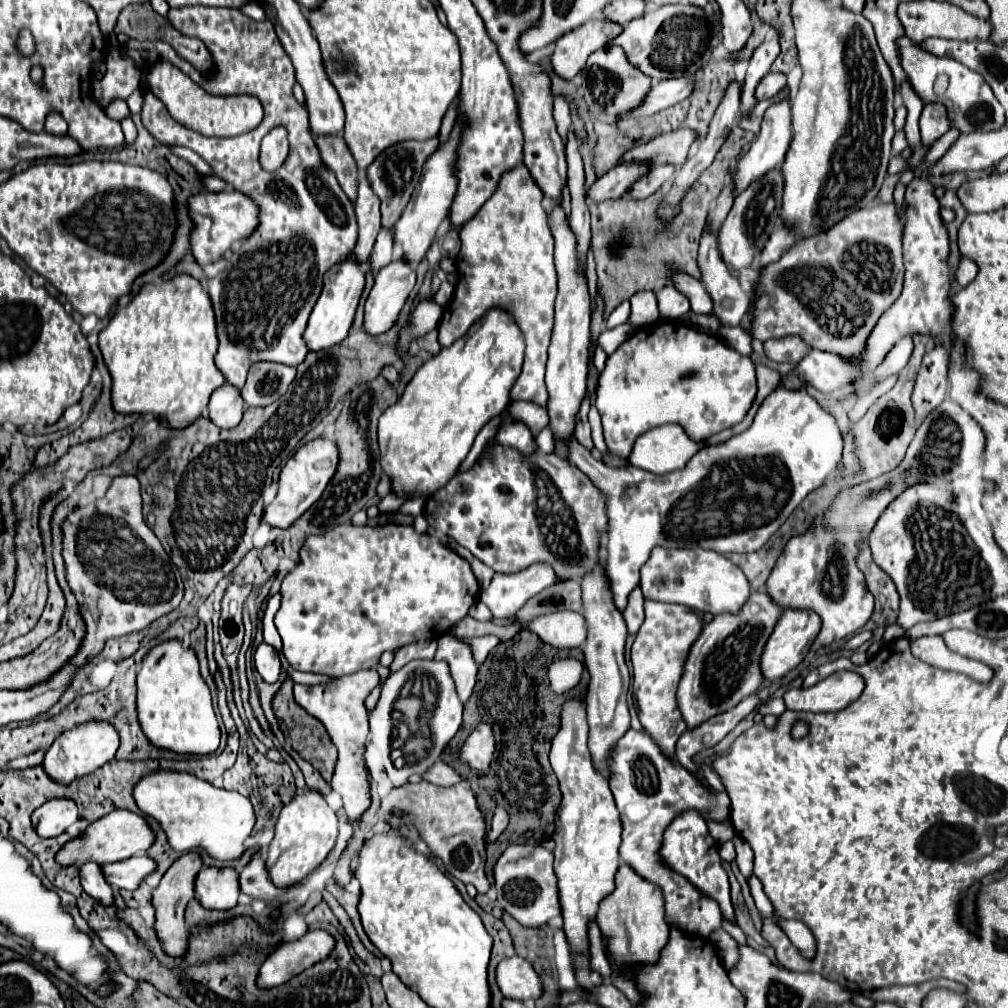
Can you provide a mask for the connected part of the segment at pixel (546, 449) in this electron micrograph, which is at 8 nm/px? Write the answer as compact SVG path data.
M549 426L545 427L535 438L535 442L539 450L543 453L551 453L554 451L554 437Z

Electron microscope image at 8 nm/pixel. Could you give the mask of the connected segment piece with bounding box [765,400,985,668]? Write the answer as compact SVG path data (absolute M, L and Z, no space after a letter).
M945 400L931 414L927 414L923 424L917 428L903 462L895 470L843 488L829 504L825 514L811 522L811 528L805 534L793 536L787 542L765 588L783 608L811 608L817 610L823 620L821 634L817 636L807 660L799 668L807 666L817 648L843 640L869 622L875 608L875 598L867 590L863 572L857 568L857 554L861 552L861 542L871 534L883 510L913 484L931 482L937 486L947 486L953 478L965 474L973 466L981 466L983 448L985 434L981 426L955 400Z

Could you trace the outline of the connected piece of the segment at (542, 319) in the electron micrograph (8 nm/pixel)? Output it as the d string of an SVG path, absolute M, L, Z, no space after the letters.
M517 164L515 168L501 174L493 196L483 204L477 216L459 230L459 238L461 238L461 252L457 256L459 280L455 284L453 300L449 302L449 306L445 308L441 316L437 332L439 332L439 344L447 348L455 340L465 336L467 330L473 326L473 322L485 316L491 308L501 308L509 312L515 324L521 328L525 336L525 344L527 344L523 370L511 388L511 400L527 400L527 402L547 408L545 371L547 348L549 348L551 330L553 330L553 304L555 304L553 298L557 296L557 274L555 274L555 264L553 264L553 236L547 224L547 212L543 210L541 200L543 200L543 194L539 186L533 182L525 164Z

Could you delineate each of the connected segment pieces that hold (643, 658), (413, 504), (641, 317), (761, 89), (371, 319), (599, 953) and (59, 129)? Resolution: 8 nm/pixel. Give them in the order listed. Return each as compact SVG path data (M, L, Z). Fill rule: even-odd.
M645 600L645 622L637 632L635 644L631 649L633 667L633 696L639 720L647 734L657 742L657 746L671 760L675 758L675 744L681 734L687 730L687 724L677 708L675 692L683 674L683 664L687 660L689 648L695 638L701 634L701 616L699 612L679 606L679 604L661 604Z
M415 498L415 500L407 500L403 502L403 506L399 508L401 514L411 514L411 516L419 516L423 512L425 506L425 498Z
M637 292L631 296L631 326L643 328L659 318L655 292Z
M769 72L757 86L757 100L767 100L767 98L773 98L777 96L787 84L787 76L785 74L775 74L775 72Z
M391 262L375 276L375 284L365 302L363 328L369 336L391 330L415 286L415 272L405 262Z
M589 922L589 964L591 970L601 974L603 982L611 980L611 966L603 954L603 940L597 922Z
M51 114L49 120L45 122L45 132L49 134L67 134L67 122L59 114Z

